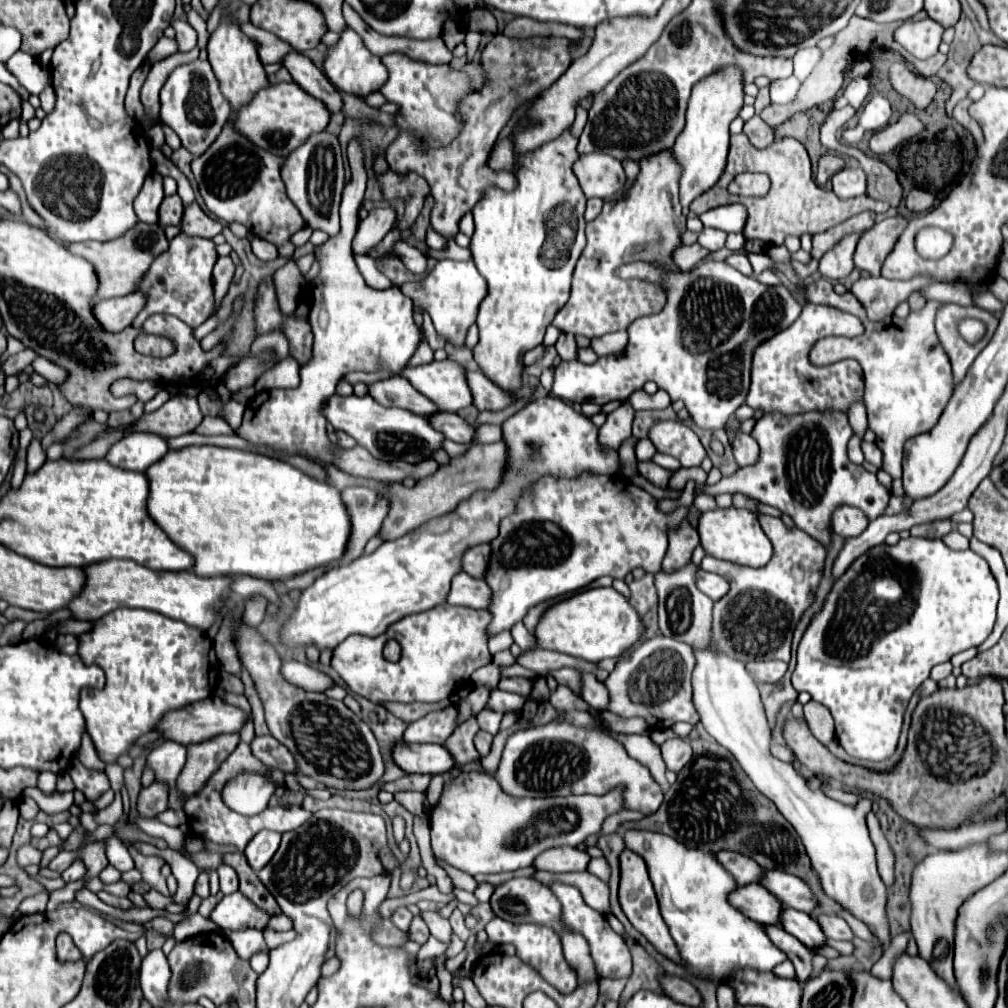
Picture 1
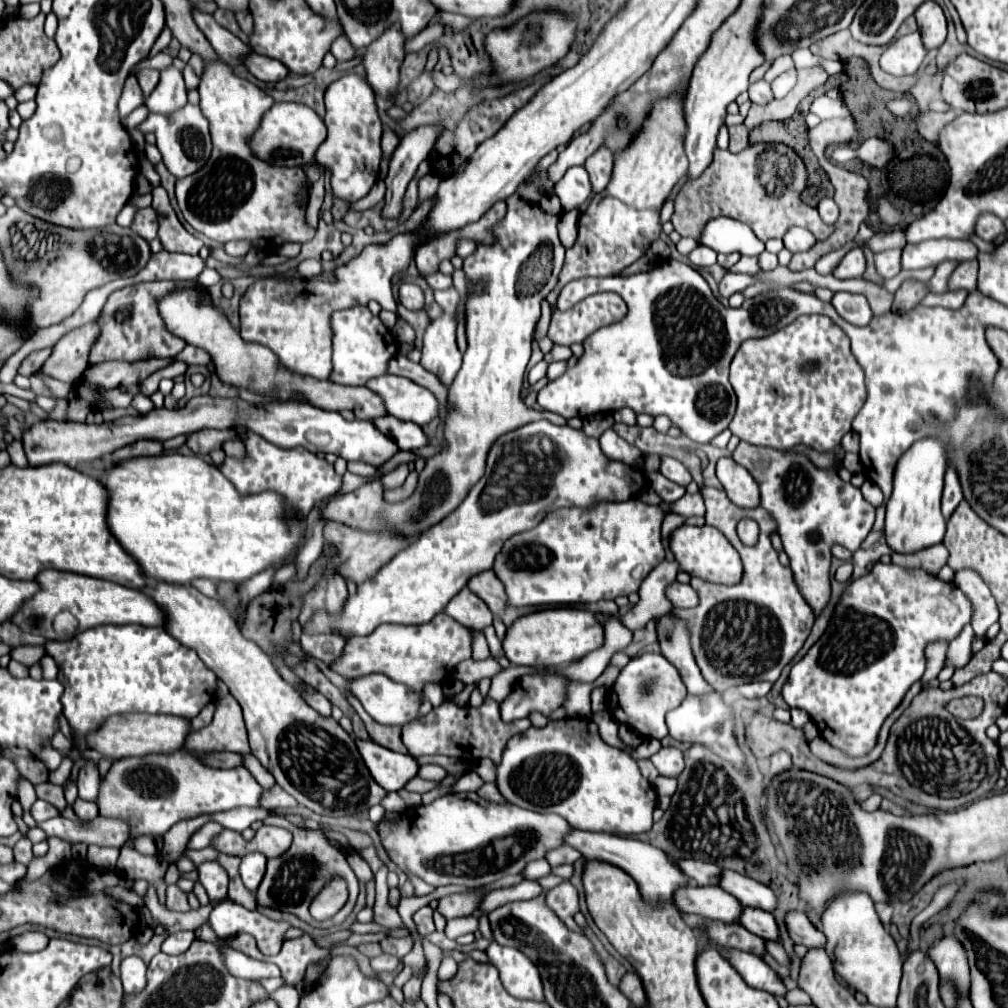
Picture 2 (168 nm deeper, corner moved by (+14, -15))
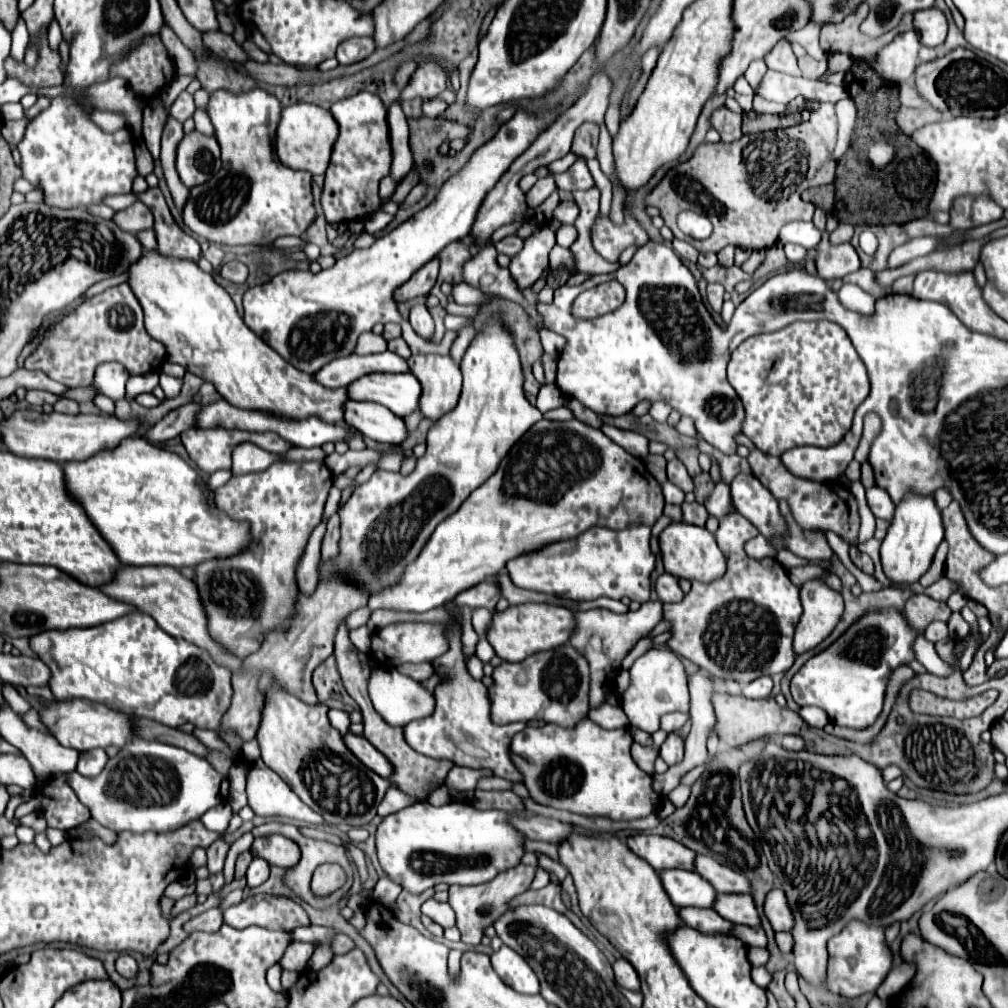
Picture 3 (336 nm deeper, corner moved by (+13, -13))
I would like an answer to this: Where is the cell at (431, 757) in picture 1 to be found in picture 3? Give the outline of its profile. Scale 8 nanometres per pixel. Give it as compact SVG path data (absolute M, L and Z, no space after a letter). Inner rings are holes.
M348 733L344 735L344 741L346 741L346 747L358 757L358 761L362 761L368 769L372 769L374 773L386 779L392 775L390 761L386 761L386 757L382 757L382 753L376 747L372 747L372 743L366 741L362 735Z

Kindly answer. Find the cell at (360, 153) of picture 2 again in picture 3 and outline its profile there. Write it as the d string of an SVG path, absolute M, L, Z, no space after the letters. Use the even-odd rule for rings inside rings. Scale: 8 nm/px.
M358 93L344 101L332 105L332 115L340 125L340 135L334 143L330 167L326 169L326 179L322 187L322 209L328 223L340 221L356 221L356 219L370 219L384 203L394 201L400 205L410 189L420 183L420 173L416 167L398 181L394 193L388 199L378 195L378 183L390 175L392 167L392 145L390 145L390 129L386 121L386 107L384 103L372 93Z

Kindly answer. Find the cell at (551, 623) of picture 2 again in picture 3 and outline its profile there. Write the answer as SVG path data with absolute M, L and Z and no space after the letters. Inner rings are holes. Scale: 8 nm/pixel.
M522 603L512 605L504 611L496 611L486 629L486 639L502 661L524 661L532 653L556 649L568 643L572 629L574 629L574 613L570 609L544 603Z

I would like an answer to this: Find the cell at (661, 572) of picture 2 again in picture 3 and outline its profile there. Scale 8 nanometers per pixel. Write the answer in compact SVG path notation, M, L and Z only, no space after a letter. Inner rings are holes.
M646 601L640 605L640 609L636 611L629 610L624 614L612 613L608 609L590 609L590 611L576 611L574 613L574 621L578 621L578 625L574 627L574 637L570 637L570 645L574 645L582 655L586 655L588 663L590 663L590 707L600 707L606 703L606 695L614 693L616 689L616 675L620 673L620 665L622 659L634 649L634 645L650 635L650 631L662 621L662 603L660 601Z

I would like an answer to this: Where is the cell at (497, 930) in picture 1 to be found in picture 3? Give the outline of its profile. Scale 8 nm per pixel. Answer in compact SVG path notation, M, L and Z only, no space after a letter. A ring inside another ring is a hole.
M502 947L500 951L492 953L492 967L498 977L514 991L526 995L536 995L540 991L538 977L532 973L530 965L526 965L526 961L512 949Z

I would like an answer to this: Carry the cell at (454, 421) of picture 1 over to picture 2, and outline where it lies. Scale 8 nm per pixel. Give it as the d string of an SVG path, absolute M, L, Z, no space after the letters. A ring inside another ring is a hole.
M383 417L383 419L377 419L373 423L377 425L379 431L385 431L385 435L389 435L403 451L419 449L419 447L425 447L429 443L429 437L415 423L401 421L397 417Z

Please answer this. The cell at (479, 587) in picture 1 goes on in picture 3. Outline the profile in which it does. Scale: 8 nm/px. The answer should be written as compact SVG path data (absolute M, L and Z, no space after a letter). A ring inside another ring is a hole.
M492 577L492 579L486 579L486 581L478 583L478 585L470 587L470 589L466 589L466 591L462 591L462 593L454 599L454 603L456 603L458 607L464 607L464 605L468 605L468 607L472 607L472 609L476 609L476 607L486 607L486 609L494 611L498 599L500 599L498 585L494 585L494 577Z

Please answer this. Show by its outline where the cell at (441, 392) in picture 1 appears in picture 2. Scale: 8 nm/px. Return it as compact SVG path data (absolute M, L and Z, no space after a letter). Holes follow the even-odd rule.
M381 375L377 379L371 379L367 387L379 393L385 401L389 415L401 421L413 421L423 427L439 417L439 403L435 395L429 389L413 383L411 379Z

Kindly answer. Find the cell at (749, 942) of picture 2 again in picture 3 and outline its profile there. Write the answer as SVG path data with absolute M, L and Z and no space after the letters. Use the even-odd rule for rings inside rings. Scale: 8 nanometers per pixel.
M678 909L682 923L704 933L730 933L732 923L722 919L714 909Z

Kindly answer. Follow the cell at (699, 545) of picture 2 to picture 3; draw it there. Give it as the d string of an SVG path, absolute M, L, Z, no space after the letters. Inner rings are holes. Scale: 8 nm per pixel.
M670 523L662 533L660 533L660 555L664 563L664 571L672 573L674 577L682 577L688 581L714 581L720 579L726 573L726 557L720 551L714 535L704 529L696 527L690 523Z

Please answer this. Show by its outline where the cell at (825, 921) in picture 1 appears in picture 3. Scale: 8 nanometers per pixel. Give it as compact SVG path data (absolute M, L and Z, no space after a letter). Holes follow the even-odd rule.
M780 887L772 889L764 899L764 915L772 923L774 931L790 931L794 925L794 917L790 913L786 895Z

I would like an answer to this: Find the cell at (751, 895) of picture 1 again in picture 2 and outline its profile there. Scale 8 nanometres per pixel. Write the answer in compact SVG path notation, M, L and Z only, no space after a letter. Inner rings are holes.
M685 887L677 891L675 899L679 911L695 913L709 921L721 921L727 925L739 923L743 911L741 903L721 887Z

